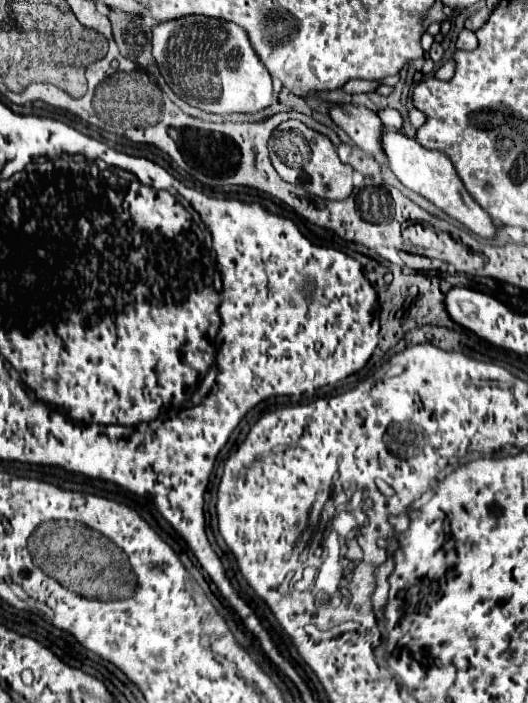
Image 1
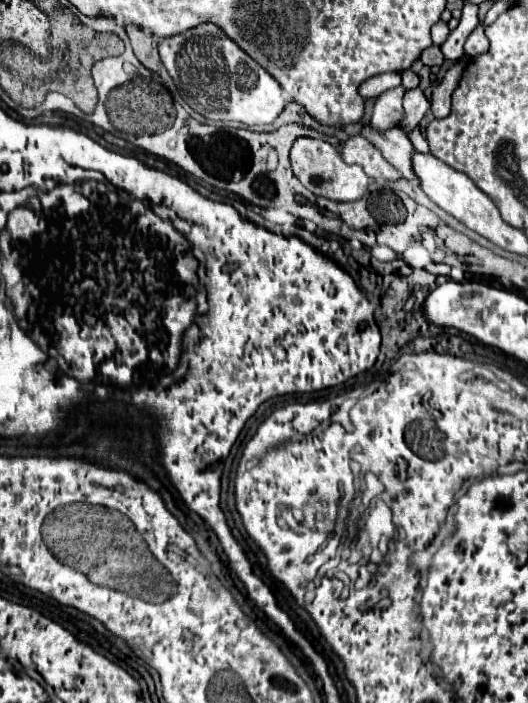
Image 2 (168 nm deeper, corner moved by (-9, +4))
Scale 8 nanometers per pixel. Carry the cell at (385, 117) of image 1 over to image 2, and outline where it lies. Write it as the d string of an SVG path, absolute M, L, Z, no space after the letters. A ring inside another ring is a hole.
M410 89L404 95L404 123L402 129L406 133L410 133L414 129L414 123L420 123L420 119L426 115L426 111L430 109L430 103L424 95L422 89Z

